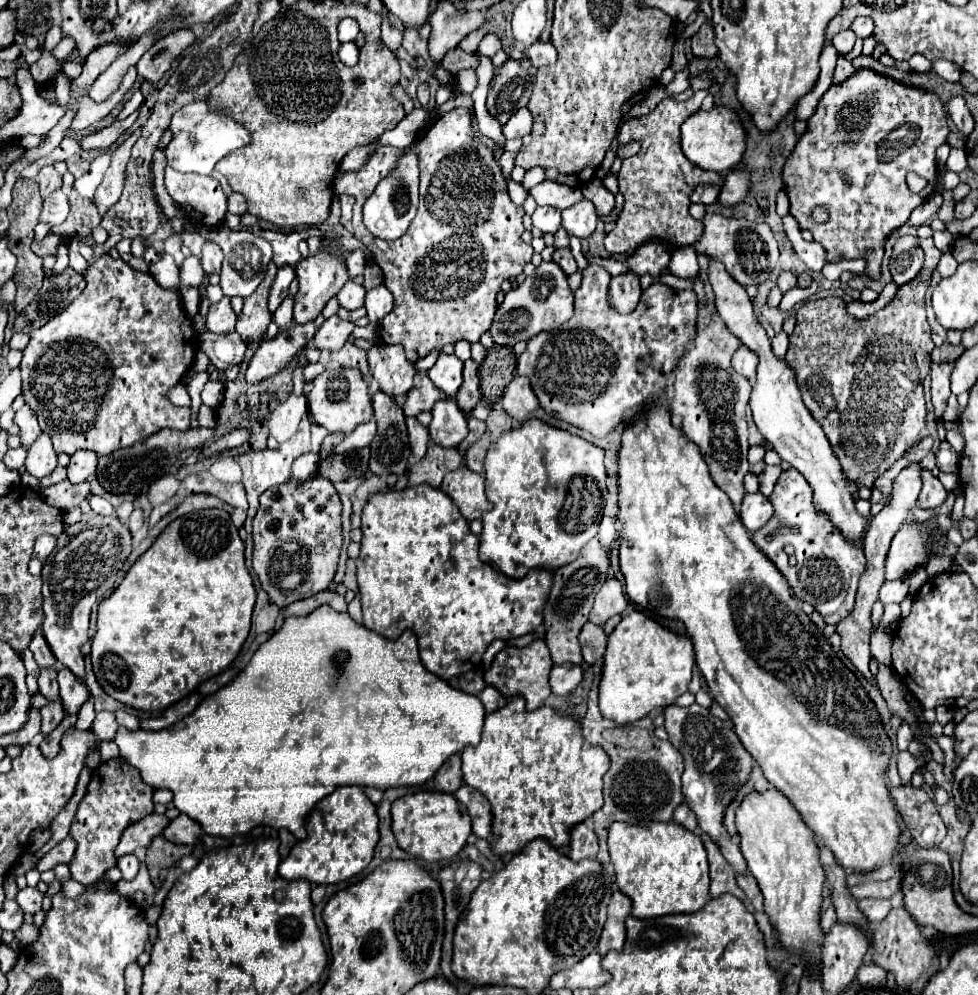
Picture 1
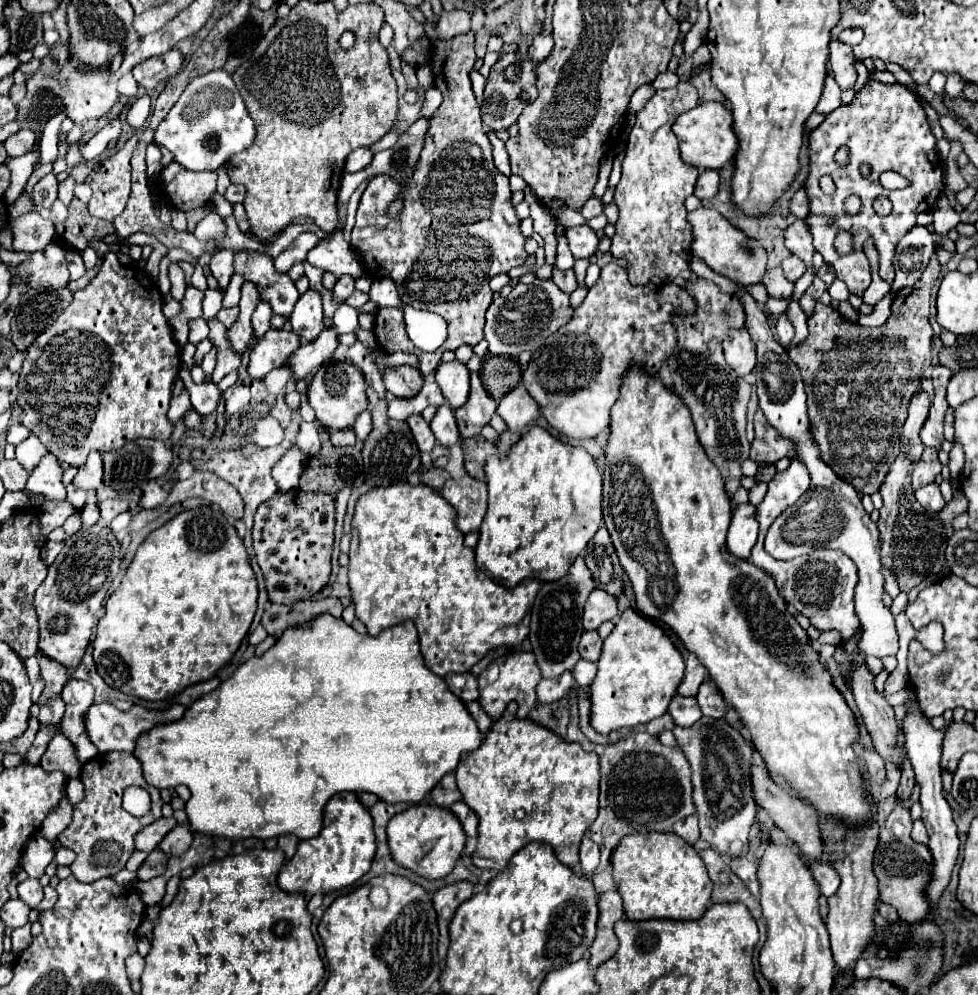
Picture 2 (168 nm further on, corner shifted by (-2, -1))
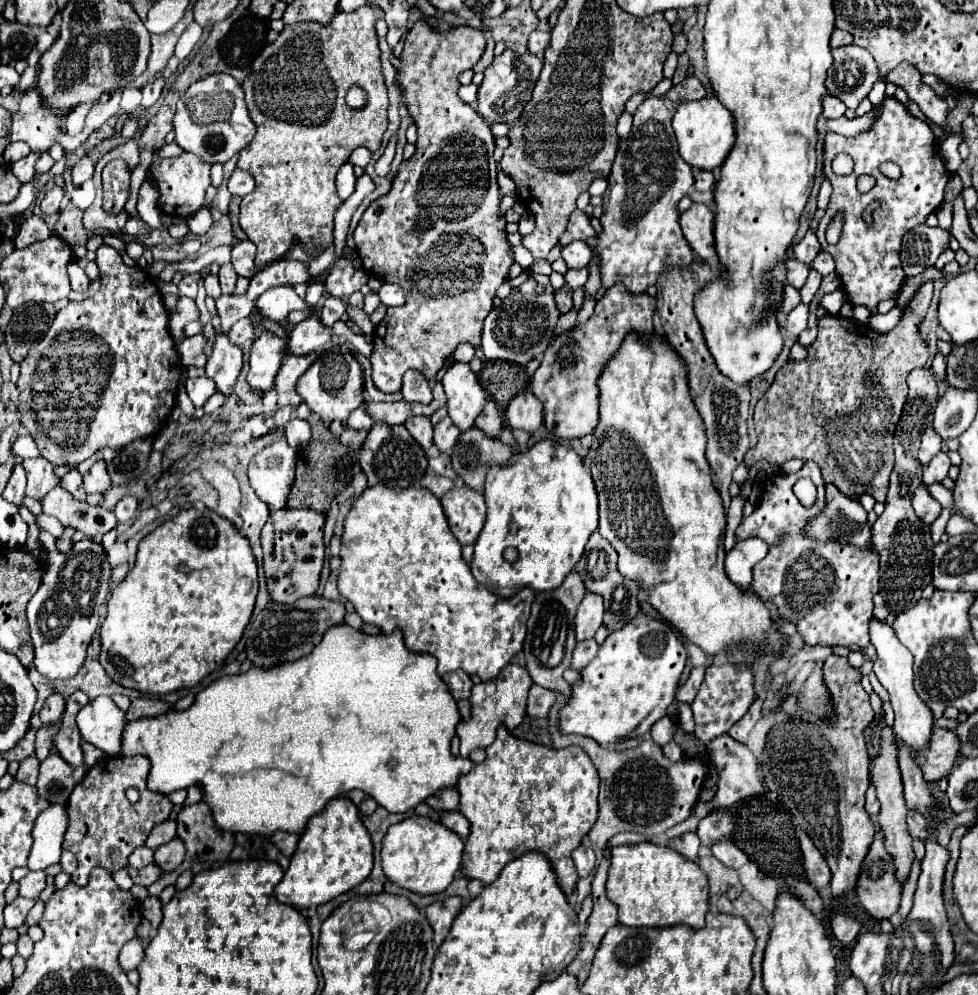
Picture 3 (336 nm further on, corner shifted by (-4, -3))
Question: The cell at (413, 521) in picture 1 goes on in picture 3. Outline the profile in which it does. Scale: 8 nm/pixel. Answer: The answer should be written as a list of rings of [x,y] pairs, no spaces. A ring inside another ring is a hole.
[[[367,487],[347,513],[341,537],[341,559],[343,565],[337,575],[339,591],[353,603],[363,623],[379,627],[381,633],[393,633],[393,627],[399,627],[409,649],[429,653],[437,659],[439,675],[463,669],[467,675],[477,673],[483,681],[489,681],[523,649],[527,635],[525,623],[535,593],[521,589],[517,595],[503,599],[483,589],[483,585],[477,585],[471,567],[461,557],[461,545],[449,529],[443,507],[429,489]]]

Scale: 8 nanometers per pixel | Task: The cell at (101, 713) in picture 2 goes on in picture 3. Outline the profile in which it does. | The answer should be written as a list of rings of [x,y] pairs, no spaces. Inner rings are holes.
[[[97,697],[77,713],[77,727],[83,741],[107,755],[121,753],[121,733],[125,733],[125,725],[125,711],[121,711],[111,697]]]

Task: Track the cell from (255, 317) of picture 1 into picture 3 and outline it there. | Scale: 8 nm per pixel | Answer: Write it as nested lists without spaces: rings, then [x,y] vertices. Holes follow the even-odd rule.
[[[215,335],[213,341],[215,341],[215,347],[205,365],[205,371],[207,371],[207,377],[217,383],[217,389],[229,395],[243,367],[243,351],[239,345],[233,345],[227,335]]]

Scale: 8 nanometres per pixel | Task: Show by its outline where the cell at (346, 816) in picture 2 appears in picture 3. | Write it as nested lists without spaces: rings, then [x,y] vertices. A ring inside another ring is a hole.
[[[337,797],[329,801],[323,813],[311,819],[307,831],[301,835],[289,869],[275,887],[275,897],[279,903],[287,903],[297,909],[323,905],[359,885],[363,879],[369,877],[371,869],[373,843],[359,817],[359,809],[351,799]]]

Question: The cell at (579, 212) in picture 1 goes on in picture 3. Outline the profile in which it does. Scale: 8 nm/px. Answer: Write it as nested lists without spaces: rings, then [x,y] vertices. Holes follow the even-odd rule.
[[[573,241],[563,247],[563,259],[569,269],[583,269],[589,265],[593,249],[585,241]]]

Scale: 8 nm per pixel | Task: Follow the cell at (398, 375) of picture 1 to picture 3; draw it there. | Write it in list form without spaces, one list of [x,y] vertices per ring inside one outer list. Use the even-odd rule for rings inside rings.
[[[409,369],[403,377],[401,395],[409,403],[429,403],[431,401],[431,387],[421,373]]]

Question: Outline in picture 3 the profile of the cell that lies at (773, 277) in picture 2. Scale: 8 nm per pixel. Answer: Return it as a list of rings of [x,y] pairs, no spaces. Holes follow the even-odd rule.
[[[789,257],[787,263],[785,263],[785,269],[787,269],[787,273],[785,273],[785,283],[787,283],[787,285],[793,285],[795,289],[801,289],[801,287],[805,285],[805,281],[807,281],[809,267],[805,267],[805,265],[799,263],[797,259]]]

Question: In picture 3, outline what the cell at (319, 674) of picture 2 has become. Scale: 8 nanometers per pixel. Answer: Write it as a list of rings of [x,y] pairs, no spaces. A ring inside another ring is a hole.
[[[345,623],[327,629],[325,637],[317,645],[317,649],[309,653],[309,657],[301,657],[285,665],[275,665],[273,669],[251,667],[247,673],[219,677],[215,683],[211,683],[195,697],[195,703],[187,711],[169,711],[159,717],[143,717],[131,721],[123,733],[121,755],[125,757],[145,755],[151,761],[151,773],[147,779],[147,787],[151,791],[169,795],[171,791],[187,789],[191,785],[199,787],[203,793],[203,801],[209,805],[209,809],[213,809],[213,819],[217,821],[217,825],[221,825],[221,829],[229,829],[231,833],[247,833],[247,835],[263,835],[263,837],[269,837],[275,831],[301,835],[307,829],[309,819],[321,813],[333,797],[341,797],[353,789],[365,791],[389,813],[405,813],[417,807],[429,795],[437,793],[437,789],[453,787],[459,775],[471,771],[473,767],[471,759],[463,759],[451,753],[451,739],[457,733],[459,721],[461,715],[457,713],[457,703],[449,693],[447,685],[443,683],[443,679],[437,675],[437,661],[429,657],[429,653],[413,653],[411,649],[407,649],[405,637],[401,637],[401,629],[395,629],[391,635],[365,635]]]

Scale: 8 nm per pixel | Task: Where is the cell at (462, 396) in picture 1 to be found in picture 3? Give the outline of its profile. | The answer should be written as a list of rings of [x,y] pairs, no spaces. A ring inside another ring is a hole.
[[[487,399],[485,409],[479,413],[479,417],[477,417],[477,421],[473,423],[473,427],[481,429],[481,431],[483,431],[485,435],[489,435],[489,437],[497,437],[497,435],[499,435],[499,431],[501,431],[501,427],[503,427],[503,421],[501,421],[501,415],[499,415],[497,405],[495,405],[491,399]]]

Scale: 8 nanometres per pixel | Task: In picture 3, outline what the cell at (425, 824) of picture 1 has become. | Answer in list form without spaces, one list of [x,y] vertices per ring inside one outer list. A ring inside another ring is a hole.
[[[413,815],[387,829],[381,849],[383,871],[393,883],[409,891],[421,895],[443,893],[451,885],[455,871],[461,867],[463,847],[463,839],[451,829],[447,829],[443,823],[429,817]]]

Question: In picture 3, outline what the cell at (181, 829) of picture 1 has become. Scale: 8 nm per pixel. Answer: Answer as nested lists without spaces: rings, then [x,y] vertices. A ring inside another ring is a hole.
[[[175,837],[173,841],[161,845],[157,851],[155,851],[155,863],[167,873],[167,871],[173,871],[177,869],[185,859],[185,843]]]

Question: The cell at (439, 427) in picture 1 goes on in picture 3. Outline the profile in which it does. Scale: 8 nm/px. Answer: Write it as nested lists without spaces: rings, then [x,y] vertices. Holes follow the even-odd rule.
[[[449,417],[441,419],[437,425],[435,425],[435,437],[433,437],[433,443],[439,447],[439,451],[451,451],[457,437],[459,437],[459,429],[453,425],[453,421]]]

